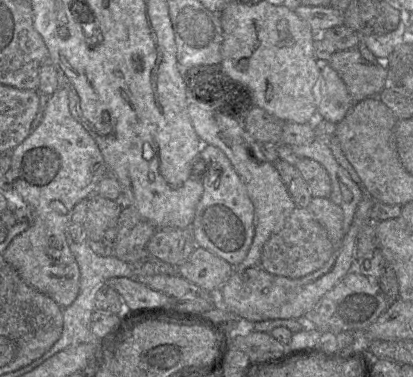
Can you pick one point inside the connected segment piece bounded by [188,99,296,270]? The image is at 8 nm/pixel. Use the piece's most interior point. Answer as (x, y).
(272, 203)

